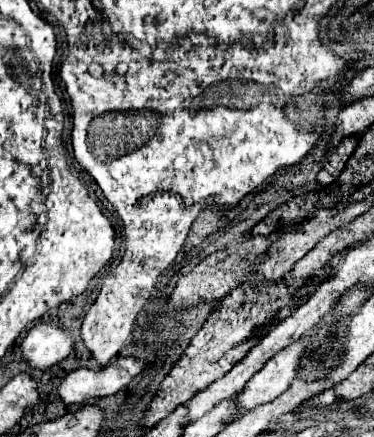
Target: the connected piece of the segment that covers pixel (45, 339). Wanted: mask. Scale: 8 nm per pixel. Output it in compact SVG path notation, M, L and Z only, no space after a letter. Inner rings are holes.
M55 322L35 324L19 344L21 360L35 370L47 370L69 356L73 340L67 330Z

